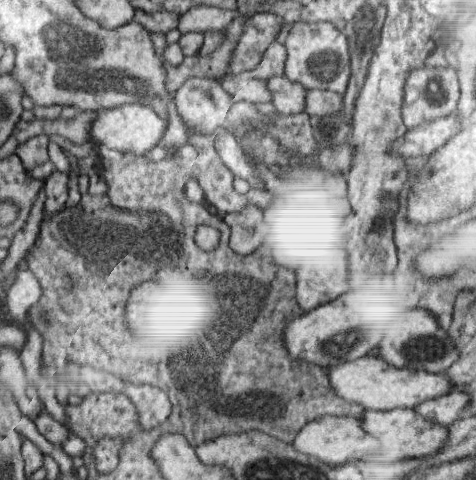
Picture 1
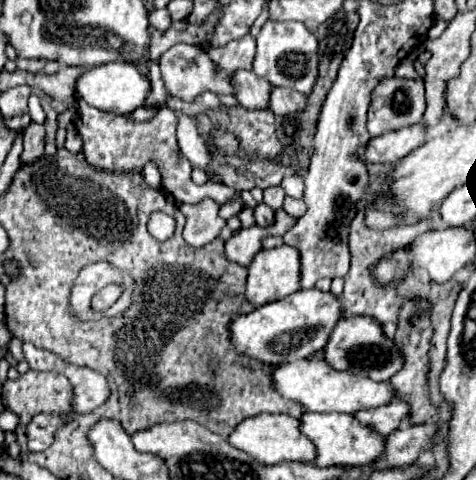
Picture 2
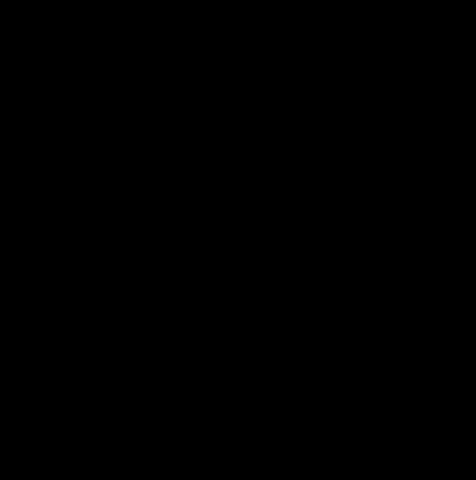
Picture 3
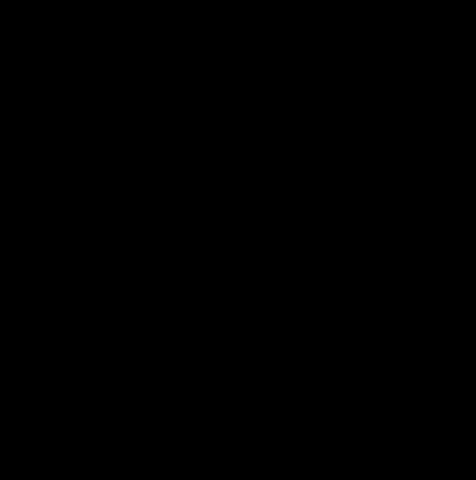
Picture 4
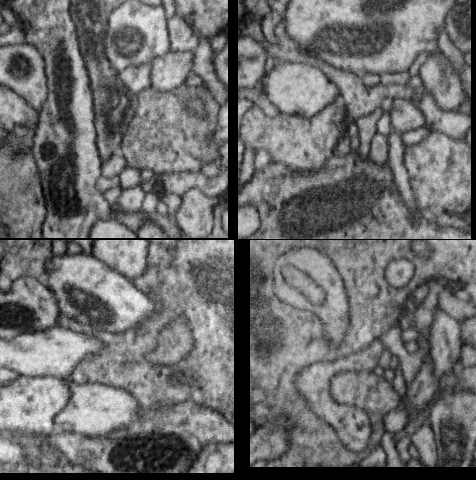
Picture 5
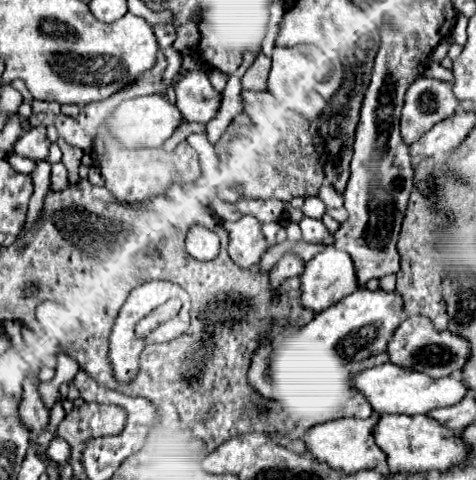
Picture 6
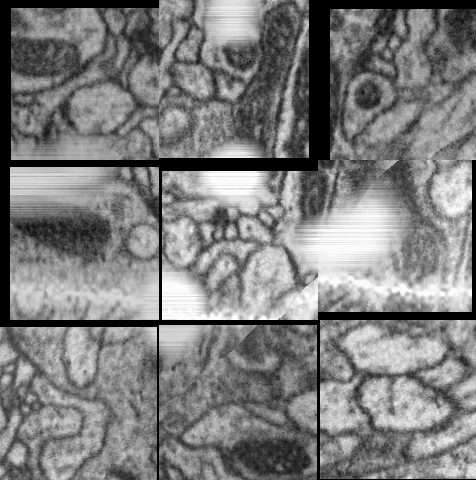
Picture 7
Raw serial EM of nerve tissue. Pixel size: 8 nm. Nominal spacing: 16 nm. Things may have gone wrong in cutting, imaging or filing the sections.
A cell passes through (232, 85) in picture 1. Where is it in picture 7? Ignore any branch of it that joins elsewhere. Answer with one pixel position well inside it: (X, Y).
(189, 51)

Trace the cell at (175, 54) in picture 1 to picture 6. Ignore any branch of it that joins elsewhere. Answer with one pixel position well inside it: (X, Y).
(174, 58)

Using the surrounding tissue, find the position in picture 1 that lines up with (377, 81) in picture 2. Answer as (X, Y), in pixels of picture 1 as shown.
(409, 74)

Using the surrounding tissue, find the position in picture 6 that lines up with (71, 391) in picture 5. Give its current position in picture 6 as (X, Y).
(370, 428)

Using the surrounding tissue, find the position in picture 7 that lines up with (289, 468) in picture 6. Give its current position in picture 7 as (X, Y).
(269, 438)

